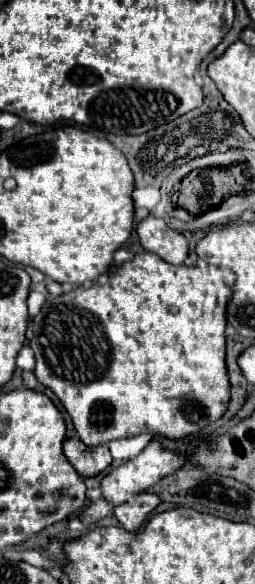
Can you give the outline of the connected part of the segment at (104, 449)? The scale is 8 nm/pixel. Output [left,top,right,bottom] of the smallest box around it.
[65,437,113,479]

